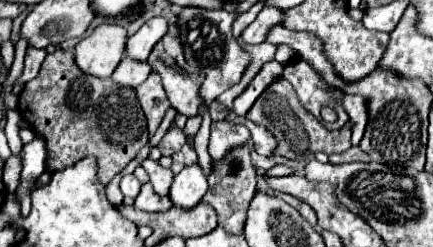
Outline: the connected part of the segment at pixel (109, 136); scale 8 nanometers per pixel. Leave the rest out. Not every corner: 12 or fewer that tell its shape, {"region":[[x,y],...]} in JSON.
{"region":[[46,56],[18,112],[104,186],[148,142],[136,92]]}

